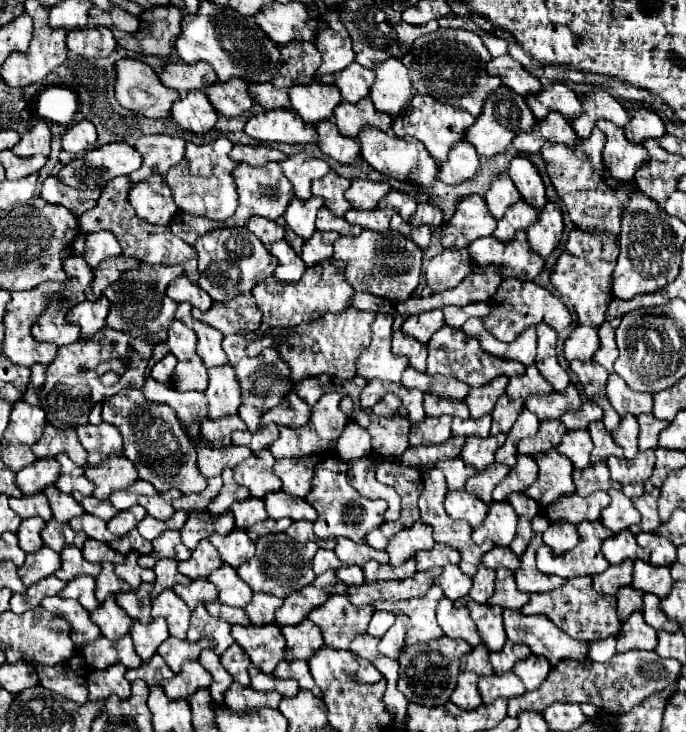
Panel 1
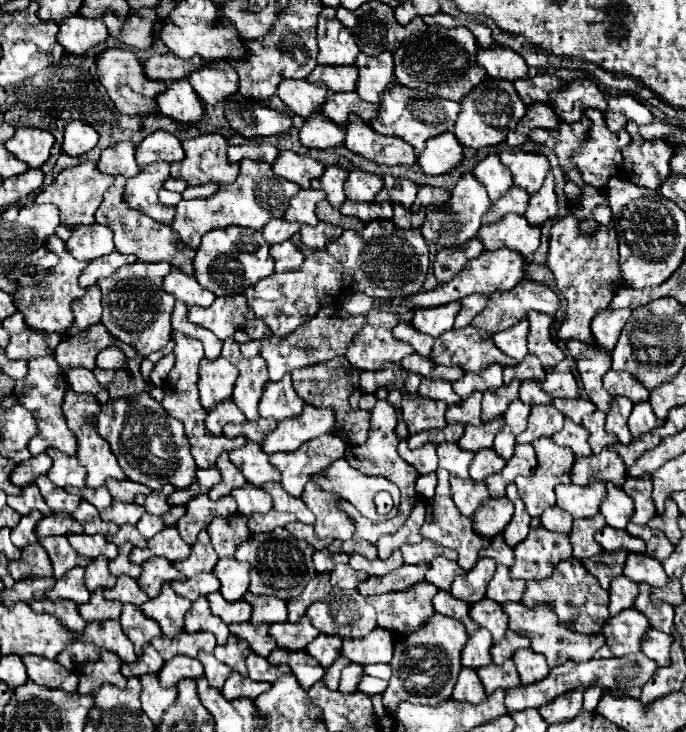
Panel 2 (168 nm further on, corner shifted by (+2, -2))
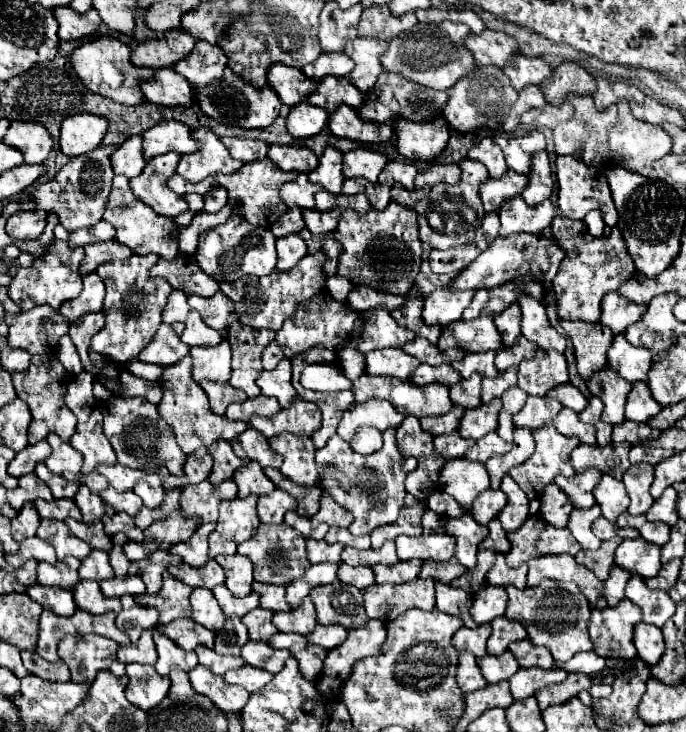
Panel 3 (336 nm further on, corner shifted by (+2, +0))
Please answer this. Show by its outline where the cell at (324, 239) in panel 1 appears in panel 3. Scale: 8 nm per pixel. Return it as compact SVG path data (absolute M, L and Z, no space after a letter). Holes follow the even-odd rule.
M304 209L302 211L302 217L306 221L306 229L312 233L312 235L318 235L318 237L324 237L328 233L332 233L340 221L340 209L332 209L332 211L314 211L314 209Z

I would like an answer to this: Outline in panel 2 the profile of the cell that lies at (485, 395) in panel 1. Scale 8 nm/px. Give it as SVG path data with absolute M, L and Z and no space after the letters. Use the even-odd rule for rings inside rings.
M498 363L490 365L488 369L480 373L464 373L462 379L452 383L454 391L466 399L474 391L496 391L496 387L502 385L502 367Z

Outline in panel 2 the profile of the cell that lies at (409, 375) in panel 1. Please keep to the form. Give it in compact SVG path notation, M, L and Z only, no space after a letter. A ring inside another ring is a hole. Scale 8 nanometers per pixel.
M416 353L404 357L402 359L402 367L404 369L410 369L410 371L416 371L422 377L430 377L430 373L434 369L434 365L432 365L432 361L428 357L422 357L422 355L416 355Z

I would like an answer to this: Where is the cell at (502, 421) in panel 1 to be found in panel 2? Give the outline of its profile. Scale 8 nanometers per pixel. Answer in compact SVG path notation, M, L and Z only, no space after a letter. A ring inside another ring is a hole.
M514 379L510 385L502 385L496 391L486 391L482 399L482 419L488 421L488 419L494 419L496 415L504 415L504 411L508 409L508 403L518 399L518 387L520 387L520 381Z

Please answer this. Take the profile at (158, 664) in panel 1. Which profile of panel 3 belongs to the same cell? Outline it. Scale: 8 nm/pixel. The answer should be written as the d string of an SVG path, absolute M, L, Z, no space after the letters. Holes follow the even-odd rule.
M144 631L138 645L124 647L120 645L118 649L118 661L128 665L128 663L144 663L144 665L154 665L156 663L156 645L152 639L152 631Z

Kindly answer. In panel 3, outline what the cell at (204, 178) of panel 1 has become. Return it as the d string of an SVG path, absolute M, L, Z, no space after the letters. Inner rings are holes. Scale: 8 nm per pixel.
M196 129L196 141L200 141L200 149L190 155L182 155L178 163L178 175L186 181L200 183L208 175L216 173L236 173L242 163L232 159L224 143L210 129Z

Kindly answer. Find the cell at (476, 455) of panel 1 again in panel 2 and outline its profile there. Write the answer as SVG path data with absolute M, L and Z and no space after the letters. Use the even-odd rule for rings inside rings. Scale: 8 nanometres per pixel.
M496 417L488 423L482 423L482 425L466 425L466 431L464 435L460 437L458 445L464 447L466 451L478 451L478 449L484 449L484 447L492 447L494 443L494 437L496 433L500 431L500 427L504 425L504 419L502 417Z

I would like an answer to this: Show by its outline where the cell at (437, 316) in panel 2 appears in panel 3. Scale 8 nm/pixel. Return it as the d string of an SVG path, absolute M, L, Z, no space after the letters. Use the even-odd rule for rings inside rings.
M440 287L426 297L422 319L426 325L450 325L452 321L462 319L462 311L468 307L468 301L472 301L472 293Z

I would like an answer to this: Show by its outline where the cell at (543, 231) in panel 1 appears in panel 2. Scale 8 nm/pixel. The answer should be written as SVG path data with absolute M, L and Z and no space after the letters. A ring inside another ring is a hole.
M550 171L546 175L540 191L530 195L528 209L526 209L524 217L532 225L544 225L548 219L554 219L556 213L558 213L558 203L556 203L556 193L554 193L554 175Z

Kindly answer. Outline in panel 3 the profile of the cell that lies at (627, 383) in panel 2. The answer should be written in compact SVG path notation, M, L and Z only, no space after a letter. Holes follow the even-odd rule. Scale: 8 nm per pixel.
M616 335L612 347L608 349L608 367L620 373L630 383L644 381L648 383L648 369L652 365L652 355L648 349L632 347L624 335Z

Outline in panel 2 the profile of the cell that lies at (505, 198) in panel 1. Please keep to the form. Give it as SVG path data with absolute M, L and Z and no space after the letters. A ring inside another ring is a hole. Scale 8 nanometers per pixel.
M490 153L482 161L478 161L472 173L486 187L490 201L496 201L500 195L504 195L504 191L508 191L508 187L512 187L512 175L510 175L508 167L504 167L500 163L498 155L494 155L494 153Z

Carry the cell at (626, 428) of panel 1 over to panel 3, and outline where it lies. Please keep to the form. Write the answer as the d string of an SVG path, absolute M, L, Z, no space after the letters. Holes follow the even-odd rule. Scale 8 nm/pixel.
M604 369L596 373L592 381L588 381L588 389L604 403L604 413L602 413L604 423L610 425L624 423L624 401L632 389L628 381L624 381L612 369Z

